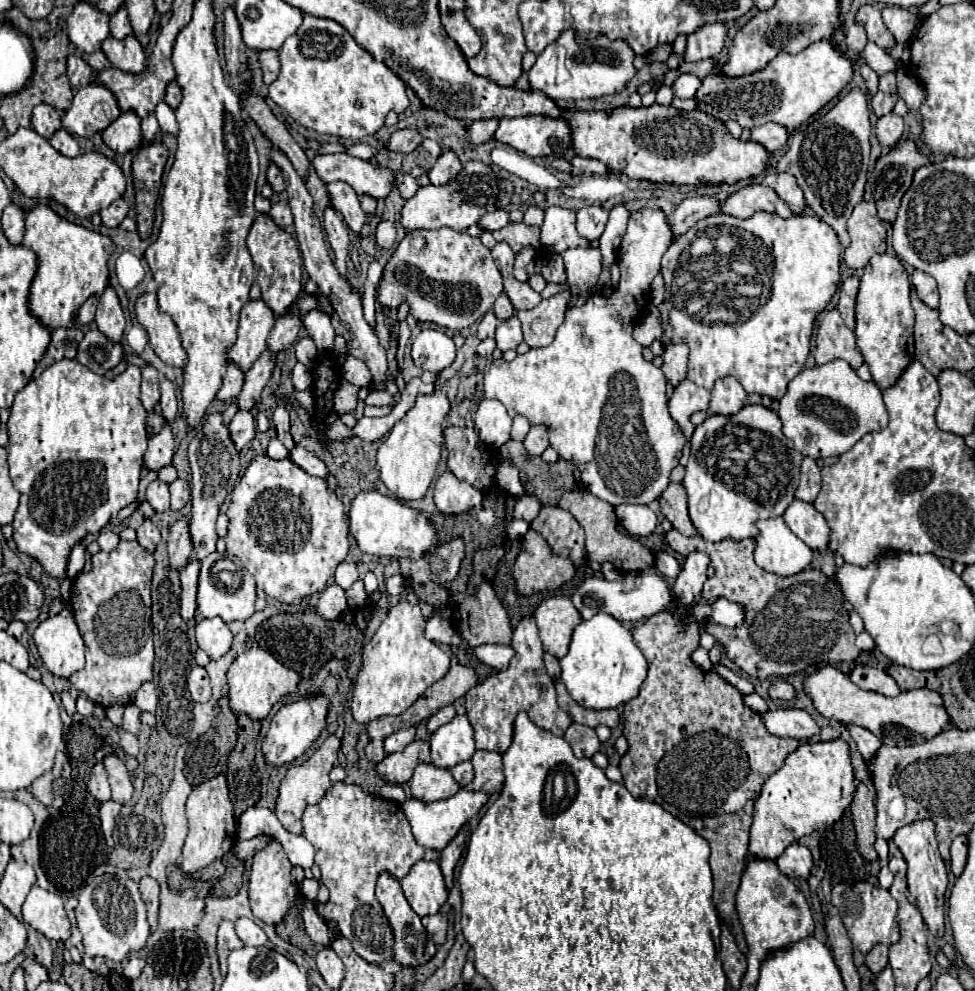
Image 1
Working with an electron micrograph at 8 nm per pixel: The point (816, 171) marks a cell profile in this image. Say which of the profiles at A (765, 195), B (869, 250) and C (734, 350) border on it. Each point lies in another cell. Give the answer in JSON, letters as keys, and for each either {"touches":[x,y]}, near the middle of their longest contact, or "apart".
{"A":"apart","B":{"touches":[847,226]},"C":{"touches":[830,226]}}

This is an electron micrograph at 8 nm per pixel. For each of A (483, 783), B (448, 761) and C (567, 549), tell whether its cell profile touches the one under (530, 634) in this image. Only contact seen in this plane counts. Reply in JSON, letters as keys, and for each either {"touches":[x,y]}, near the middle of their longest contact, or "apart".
{"A":{"touches":[489,750]},"B":{"touches":[472,730]},"C":"apart"}

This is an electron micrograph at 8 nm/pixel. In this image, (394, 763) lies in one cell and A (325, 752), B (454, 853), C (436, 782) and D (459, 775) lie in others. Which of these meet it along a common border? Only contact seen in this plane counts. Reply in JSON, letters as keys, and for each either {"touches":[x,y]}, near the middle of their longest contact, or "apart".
{"A":"apart","B":"apart","C":{"touches":[416,766]},"D":"apart"}

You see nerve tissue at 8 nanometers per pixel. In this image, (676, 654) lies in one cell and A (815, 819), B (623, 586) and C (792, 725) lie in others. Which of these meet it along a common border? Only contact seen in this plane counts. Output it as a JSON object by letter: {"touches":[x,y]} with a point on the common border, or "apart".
{"A":{"touches":[760,793]},"B":{"touches":[649,616]},"C":{"touches":[772,733]}}

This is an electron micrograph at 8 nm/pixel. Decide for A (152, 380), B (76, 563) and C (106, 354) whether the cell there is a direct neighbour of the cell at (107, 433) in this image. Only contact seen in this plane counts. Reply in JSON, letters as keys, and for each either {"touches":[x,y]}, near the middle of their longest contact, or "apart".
{"A":{"touches":[139,392]},"B":{"touches":[68,558]},"C":{"touches":[88,367]}}

